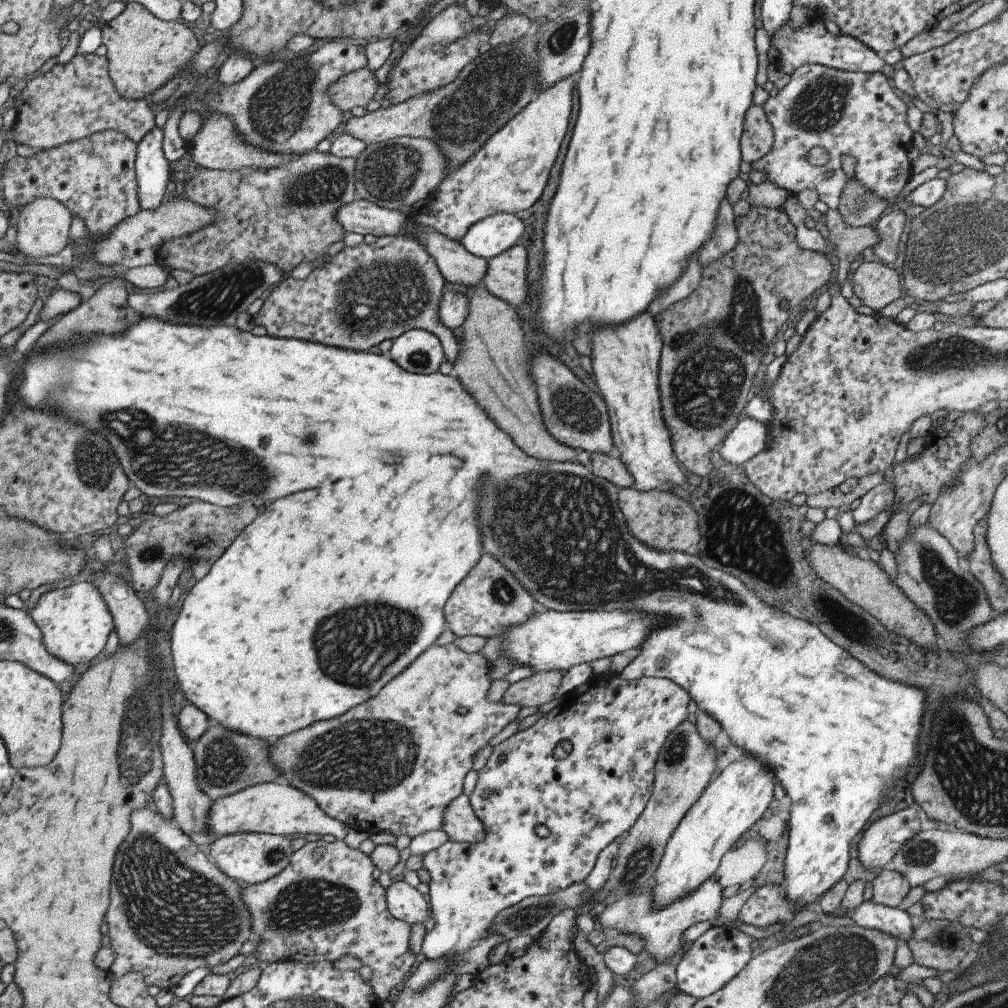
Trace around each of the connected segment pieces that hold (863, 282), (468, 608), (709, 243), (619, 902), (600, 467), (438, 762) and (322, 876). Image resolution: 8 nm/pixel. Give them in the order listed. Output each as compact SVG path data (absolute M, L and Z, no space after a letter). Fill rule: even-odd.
M881 262L858 263L851 271L853 292L860 302L877 314L890 302L900 298L899 276Z
M482 552L471 570L451 591L442 611L446 628L455 637L473 635L486 639L498 636L499 633L526 621L536 607L534 598L527 594L514 575L490 554Z
M723 197L717 216L715 216L715 228L707 237L707 240L699 248L698 265L709 266L715 259L719 259L722 254L727 254L737 242L737 233L734 225L732 205Z
M715 876L708 878L704 883L701 883L694 891L692 891L691 893L689 893L687 896L684 896L682 899L679 899L678 901L672 902L669 906L666 906L664 909L661 909L660 911L658 911L657 909L655 909L652 906L652 896L650 893L650 886L651 884L649 884L649 888L645 888L645 889L638 889L637 891L634 891L633 893L629 895L625 894L622 897L617 897L615 903L607 905L607 908L605 908L605 910L603 910L603 912L600 914L598 922L599 924L603 927L603 928L616 928L621 930L622 932L620 933L632 933L635 932L637 934L639 934L639 936L643 936L643 939L645 941L645 949L644 951L647 952L651 957L654 956L655 960L657 960L657 964L662 963L663 961L666 961L667 959L671 958L671 954L677 953L679 952L679 945L680 942L682 942L682 937L683 937L683 932L686 930L686 928L688 926L691 926L691 924L694 924L696 922L701 922L703 920L711 920L713 918L715 918L715 915L717 914L717 911L719 910L719 905L721 904L721 901L723 900L721 898L721 891L723 890L719 885L718 882L716 881Z
M591 453L588 466L594 475L609 481L617 488L634 486L633 477L615 453Z
M452 642L441 645L428 646L410 665L407 665L395 677L390 678L371 700L347 710L347 714L327 720L327 722L315 722L299 732L287 734L275 742L269 740L268 746L268 762L278 769L280 781L287 782L293 788L304 792L310 796L327 816L342 822L355 829L362 829L367 833L377 833L387 830L394 834L396 838L401 835L414 836L423 834L427 831L437 831L441 826L443 811L446 806L458 795L462 793L462 782L465 773L471 769L473 755L479 748L484 747L492 736L495 736L507 723L511 722L517 714L519 708L513 705L504 705L500 701L497 703L487 702L485 693L489 688L489 682L486 678L486 672L489 668L484 655L478 653L464 653L453 646ZM465 706L467 712L459 714L457 710Z
M306 841L289 859L287 866L273 878L252 885L241 884L240 897L250 918L250 928L257 938L253 955L267 963L299 961L311 963L329 961L342 954L350 954L373 971L368 984L378 999L385 1001L389 990L395 988L403 974L413 964L414 956L408 947L410 927L406 922L393 918L386 909L385 889L373 879L371 859L359 849L352 849L343 841L326 843Z

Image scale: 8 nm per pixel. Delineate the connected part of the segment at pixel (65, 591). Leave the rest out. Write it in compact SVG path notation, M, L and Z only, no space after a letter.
M88 581L71 584L42 593L25 611L38 626L45 650L61 662L74 664L90 662L99 656L107 636L113 630L112 616L99 591Z

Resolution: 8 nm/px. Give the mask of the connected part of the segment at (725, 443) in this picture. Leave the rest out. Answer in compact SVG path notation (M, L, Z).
M742 415L720 442L717 452L727 462L741 466L766 445L766 425Z

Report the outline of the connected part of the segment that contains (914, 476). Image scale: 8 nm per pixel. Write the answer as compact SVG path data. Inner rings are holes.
M951 411L944 417L943 422L937 425L934 429L926 434L923 444L923 450L917 455L915 460L906 457L903 462L891 463L890 467L883 471L883 478L885 482L889 482L893 486L893 500L892 503L901 502L902 506L913 501L918 501L919 505L933 504L935 499L940 495L940 489L942 487L951 487L953 480L958 476L958 471L964 463L970 458L970 446L980 430L984 429L986 414L979 414L979 411Z

